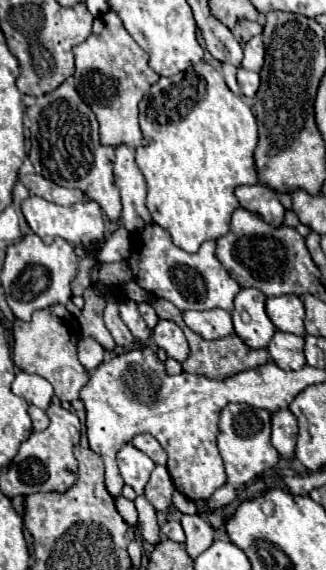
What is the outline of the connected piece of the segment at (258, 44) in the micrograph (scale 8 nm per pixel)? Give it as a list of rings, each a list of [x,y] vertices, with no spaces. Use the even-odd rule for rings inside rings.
[[[254,36],[244,44],[244,60],[242,66],[252,72],[260,72],[264,64],[264,42],[262,36]]]

